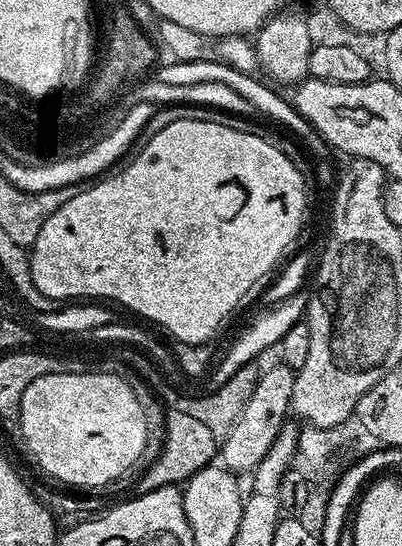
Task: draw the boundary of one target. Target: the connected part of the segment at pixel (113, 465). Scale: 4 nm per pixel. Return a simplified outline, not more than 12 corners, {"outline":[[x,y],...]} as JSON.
{"outline":[[102,371],[23,391],[31,456],[96,490],[136,466],[147,423],[132,384]]}

